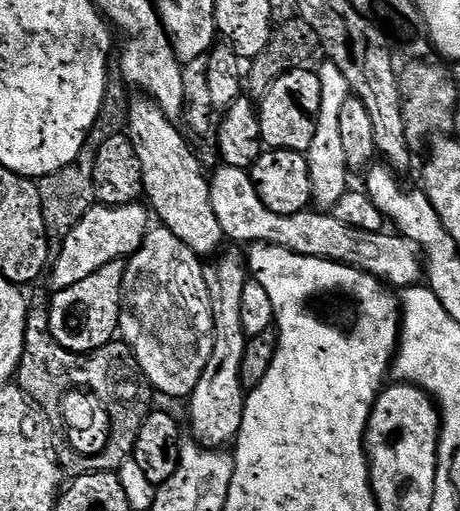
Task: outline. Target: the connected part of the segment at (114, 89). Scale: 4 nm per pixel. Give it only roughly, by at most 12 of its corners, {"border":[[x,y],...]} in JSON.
{"border":[[128,84],[106,96],[76,161],[38,183],[46,234],[64,237],[95,206],[95,157],[123,134]]}

